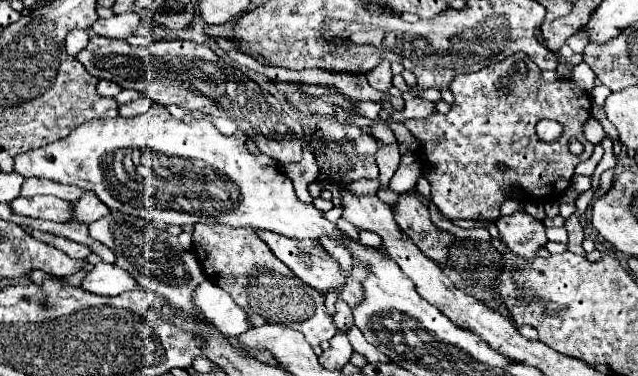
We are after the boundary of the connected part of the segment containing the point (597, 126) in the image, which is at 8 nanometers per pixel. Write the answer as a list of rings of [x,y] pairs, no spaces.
[[[589,118],[585,122],[585,138],[591,142],[591,144],[601,144],[603,138],[605,138],[605,130],[601,128],[601,124],[595,120],[595,118]]]

